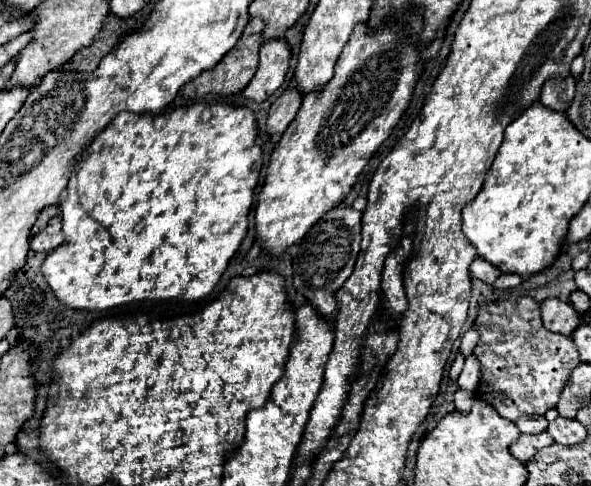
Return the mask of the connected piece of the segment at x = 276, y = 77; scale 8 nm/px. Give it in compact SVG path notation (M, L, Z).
M268 40L260 48L260 64L254 78L242 90L246 100L264 102L284 82L290 66L290 46L286 40Z

